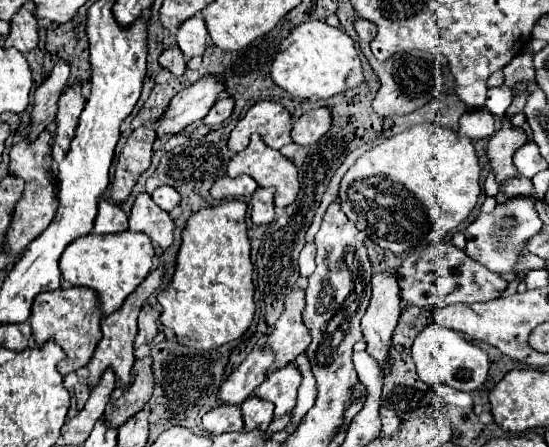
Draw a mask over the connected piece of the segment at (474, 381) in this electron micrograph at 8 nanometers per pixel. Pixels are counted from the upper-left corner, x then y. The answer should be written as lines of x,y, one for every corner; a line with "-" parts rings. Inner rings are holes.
430,322
414,338
412,360
418,368
418,376
422,382
426,382
430,386
442,384
442,386
450,386
450,388
462,390
462,392
478,390
490,370
488,354
484,350
480,350
472,342
464,340
458,332
454,332
450,328
442,328
442,324
438,324
438,322

